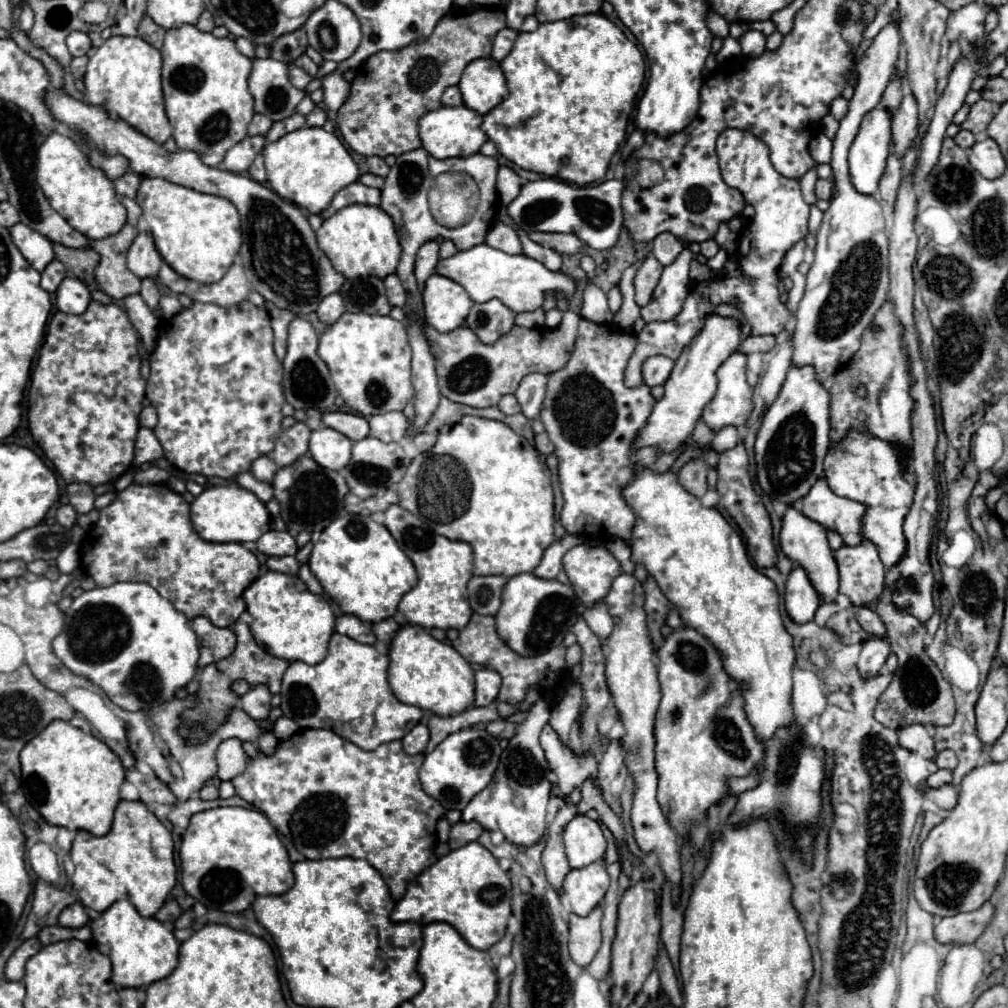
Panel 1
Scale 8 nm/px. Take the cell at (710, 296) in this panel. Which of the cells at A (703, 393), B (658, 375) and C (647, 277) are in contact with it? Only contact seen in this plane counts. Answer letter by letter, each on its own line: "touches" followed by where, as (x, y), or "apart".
A: touches (695, 335)
B: touches (649, 357)
C: apart

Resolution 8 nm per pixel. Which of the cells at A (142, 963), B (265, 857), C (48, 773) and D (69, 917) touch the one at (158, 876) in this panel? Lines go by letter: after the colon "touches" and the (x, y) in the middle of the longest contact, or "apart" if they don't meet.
A: touches (132, 905)
B: touches (178, 865)
C: touches (108, 830)
D: touches (81, 903)

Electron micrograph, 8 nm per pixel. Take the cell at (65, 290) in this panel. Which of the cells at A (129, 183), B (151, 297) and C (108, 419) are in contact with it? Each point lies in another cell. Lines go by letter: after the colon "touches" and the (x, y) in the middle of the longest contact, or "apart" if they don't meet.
A: apart
B: apart
C: touches (75, 314)

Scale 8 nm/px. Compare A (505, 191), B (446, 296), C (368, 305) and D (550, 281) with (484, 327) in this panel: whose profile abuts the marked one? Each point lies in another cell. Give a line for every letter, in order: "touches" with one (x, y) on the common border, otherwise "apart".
A: apart
B: touches (468, 312)
C: apart
D: touches (500, 301)

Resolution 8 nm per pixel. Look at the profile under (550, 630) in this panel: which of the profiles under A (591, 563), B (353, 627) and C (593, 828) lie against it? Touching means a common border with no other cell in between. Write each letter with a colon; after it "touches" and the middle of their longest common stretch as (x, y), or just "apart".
A: touches (573, 592)
B: apart
C: apart

